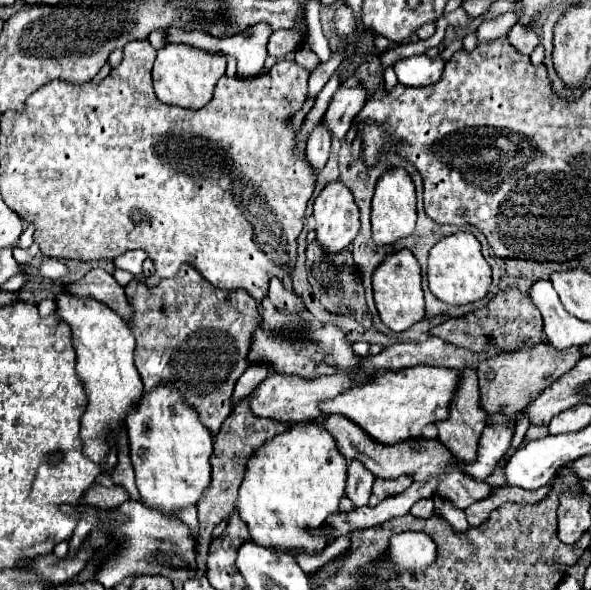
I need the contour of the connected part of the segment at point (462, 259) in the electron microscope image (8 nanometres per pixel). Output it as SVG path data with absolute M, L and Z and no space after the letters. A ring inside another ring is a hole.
M457 232L453 236L447 236L441 242L437 242L429 252L429 268L427 268L429 290L447 306L477 304L487 296L491 280L493 280L491 266L481 254L481 244L469 232Z

